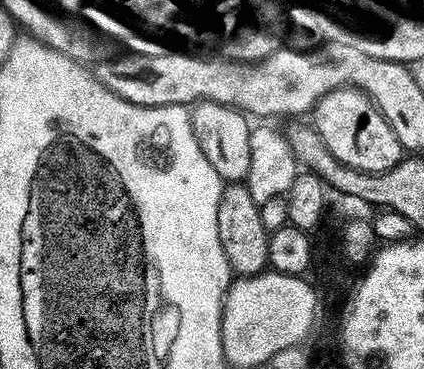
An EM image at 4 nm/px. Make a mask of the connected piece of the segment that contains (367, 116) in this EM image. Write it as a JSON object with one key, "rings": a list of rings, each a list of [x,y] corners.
{"rings":[[[343,86],[327,92],[318,100],[311,118],[327,148],[331,148],[338,160],[351,169],[381,174],[403,158],[403,147],[389,127],[387,119],[372,99],[360,89]]]}

